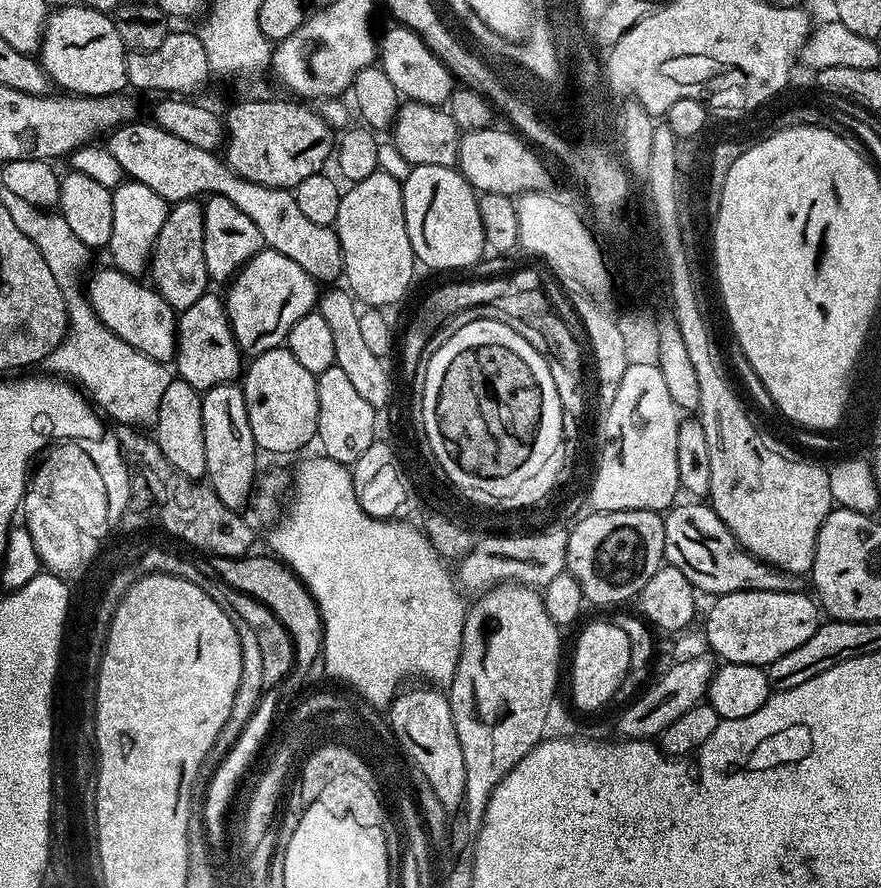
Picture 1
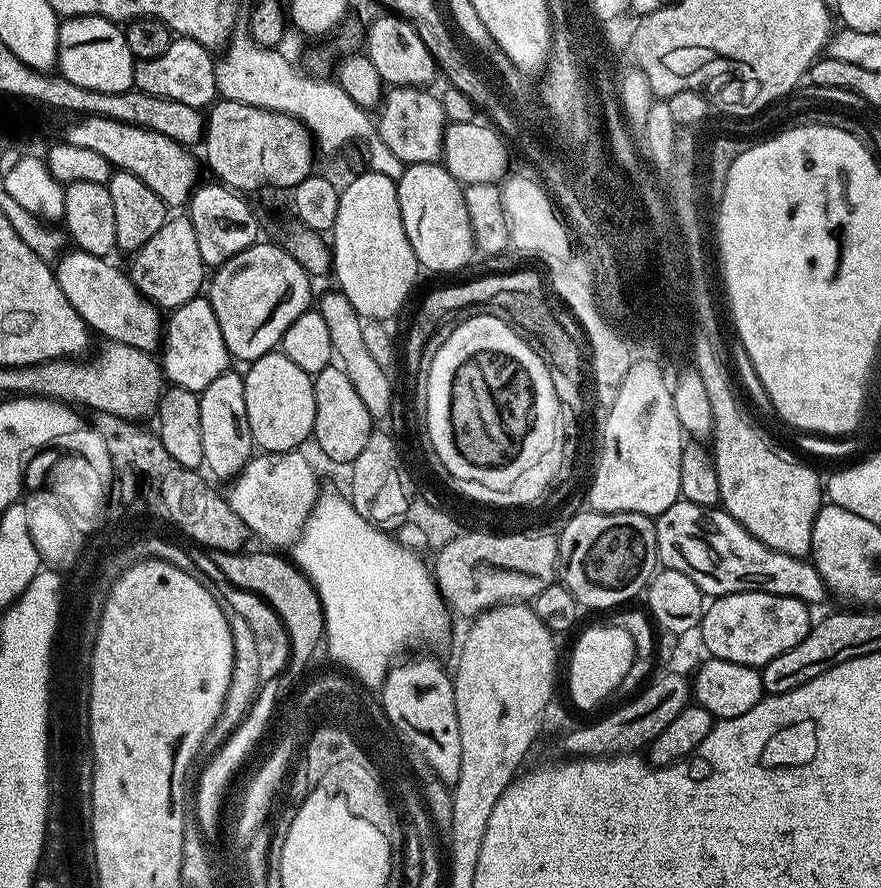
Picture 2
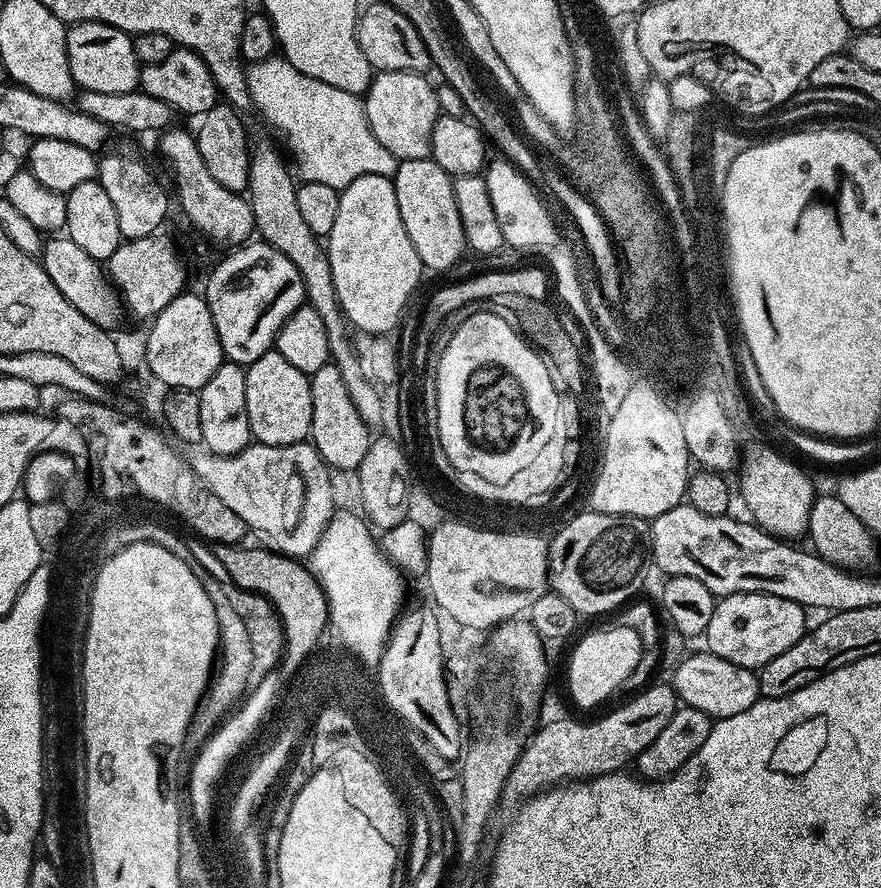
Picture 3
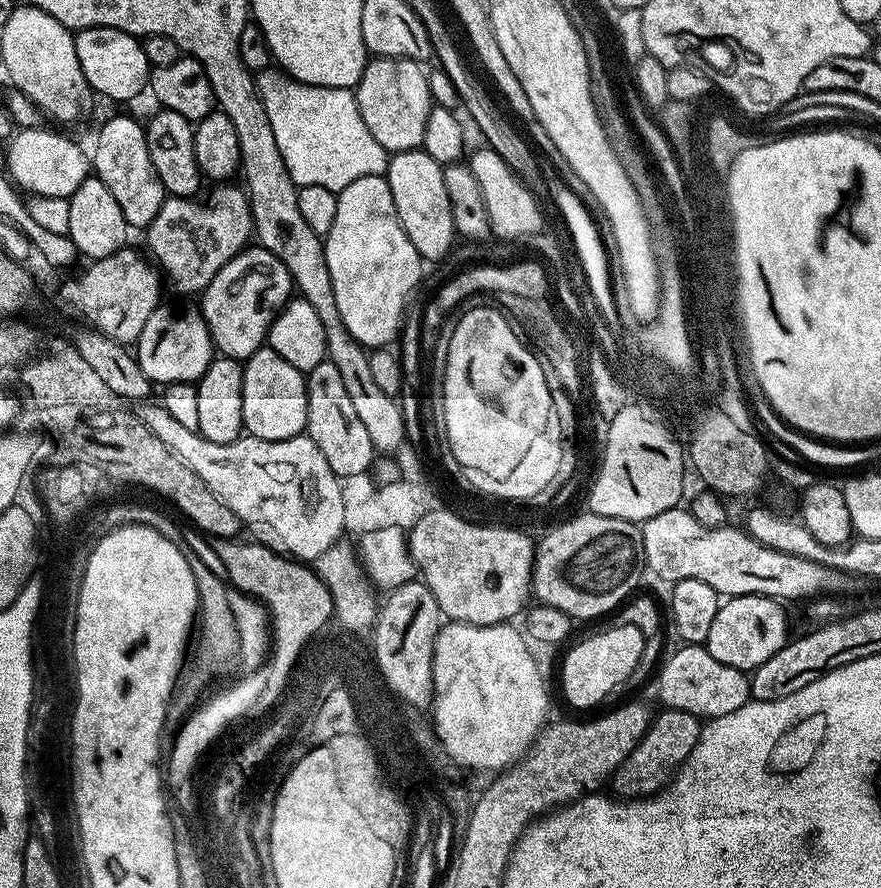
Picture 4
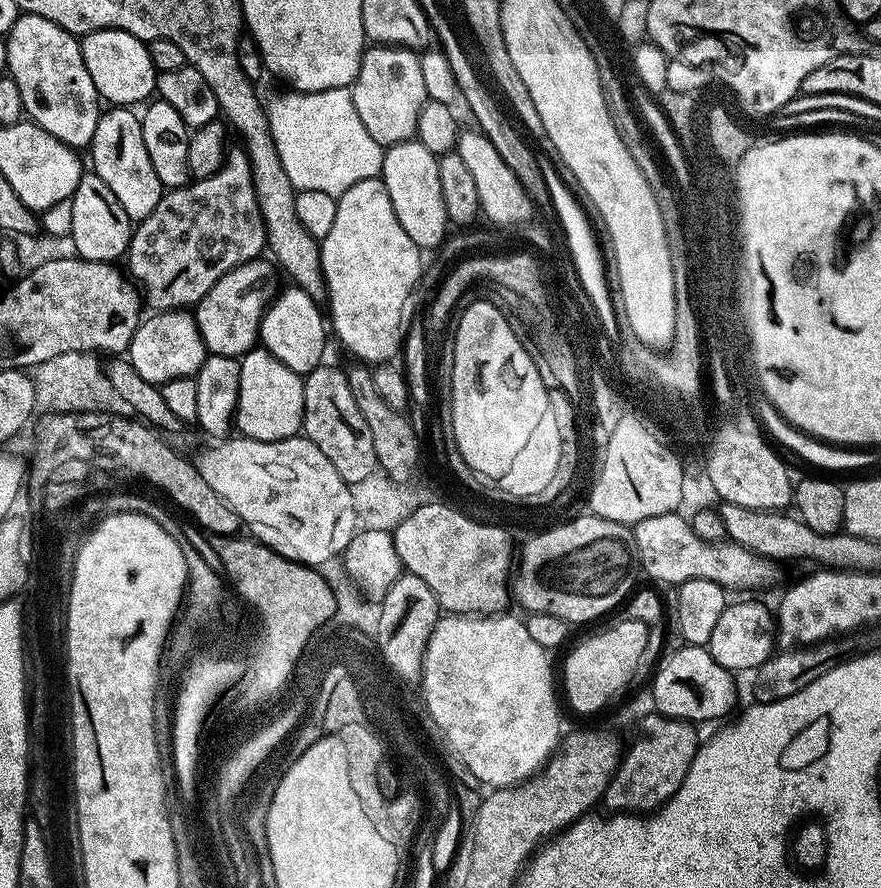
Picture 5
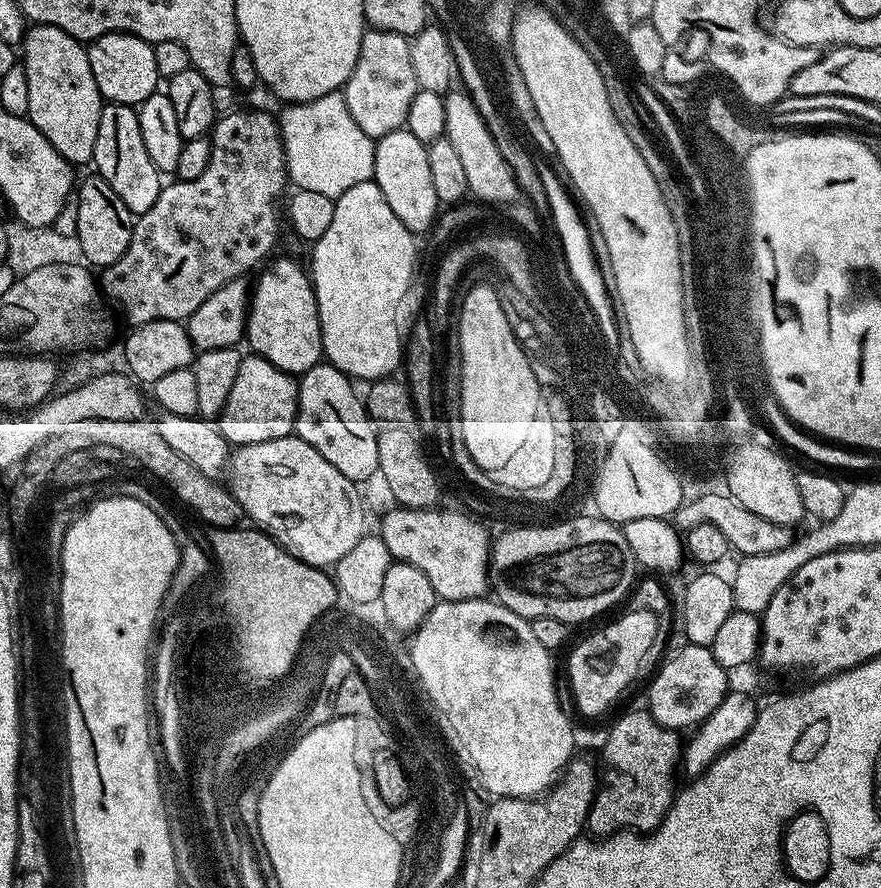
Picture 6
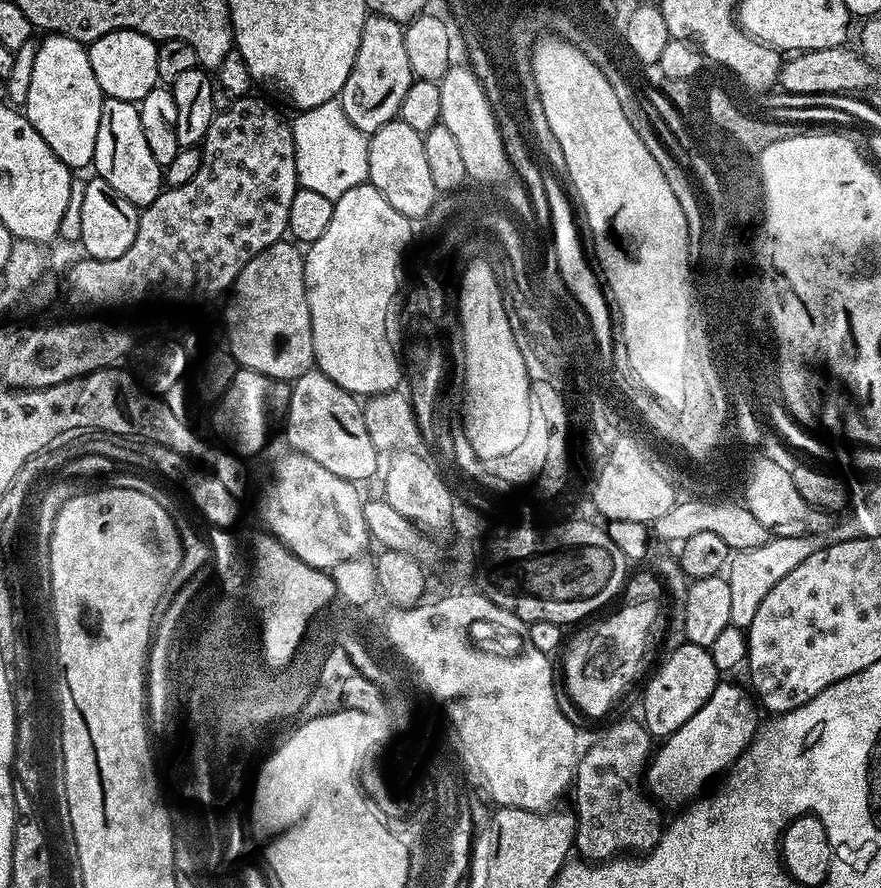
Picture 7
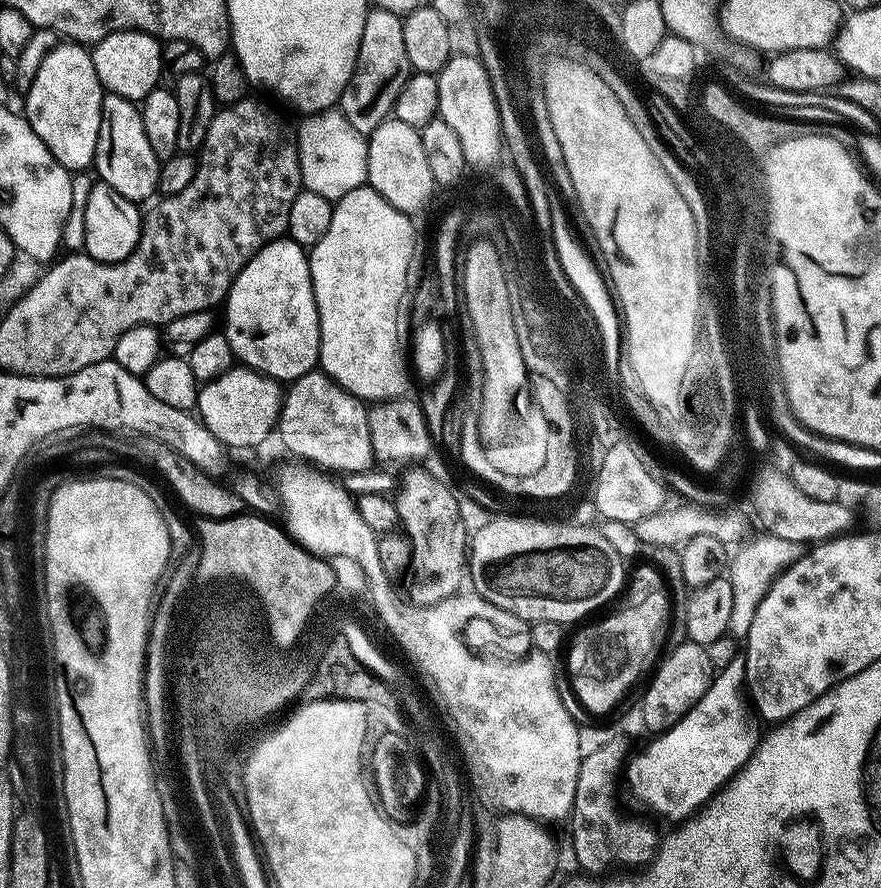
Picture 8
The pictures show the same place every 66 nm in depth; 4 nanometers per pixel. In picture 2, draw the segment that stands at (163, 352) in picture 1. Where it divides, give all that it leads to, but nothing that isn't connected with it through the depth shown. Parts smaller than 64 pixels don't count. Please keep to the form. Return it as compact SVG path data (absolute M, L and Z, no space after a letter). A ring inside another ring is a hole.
M68 250L55 261L54 271L66 302L88 323L89 329L105 341L134 346L143 352L155 353L162 344L166 327L161 309L152 304L134 286L131 275L124 272L111 259L89 252ZM72 251L72 252L71 252ZM161 316L161 320L160 320Z

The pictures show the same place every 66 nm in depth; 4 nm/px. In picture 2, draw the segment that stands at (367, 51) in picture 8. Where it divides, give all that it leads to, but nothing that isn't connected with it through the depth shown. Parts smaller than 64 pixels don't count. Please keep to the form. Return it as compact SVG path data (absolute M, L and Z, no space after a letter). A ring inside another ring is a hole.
M392 86L385 91L379 105L378 113L374 120L375 131L379 132L382 142L386 142L387 148L392 151L394 158L398 158L403 164L435 164L444 155L444 107L440 96L428 93L427 87L411 88L410 86Z

